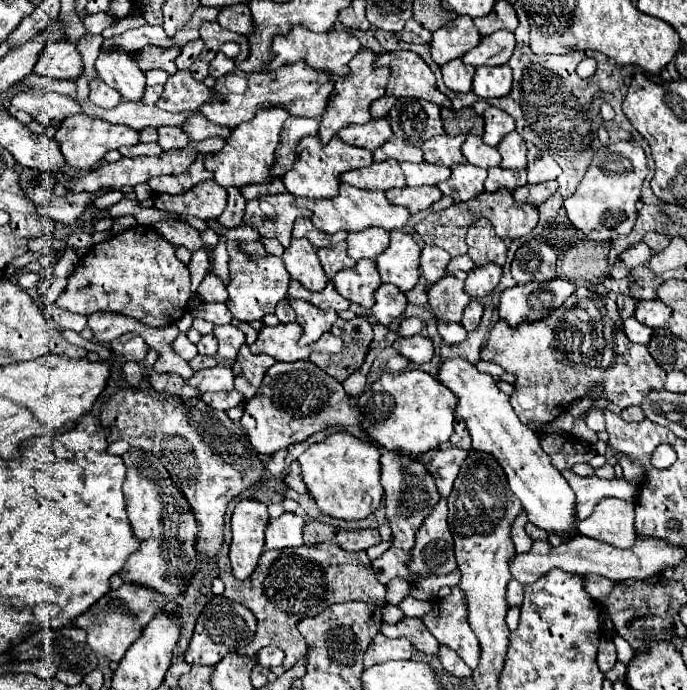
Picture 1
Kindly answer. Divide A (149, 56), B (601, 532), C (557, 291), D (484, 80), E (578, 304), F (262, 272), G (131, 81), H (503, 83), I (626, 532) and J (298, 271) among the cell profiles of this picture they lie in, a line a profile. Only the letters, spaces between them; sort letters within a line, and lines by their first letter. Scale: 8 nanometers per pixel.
A
B I
C
D H
E
F
G
J

